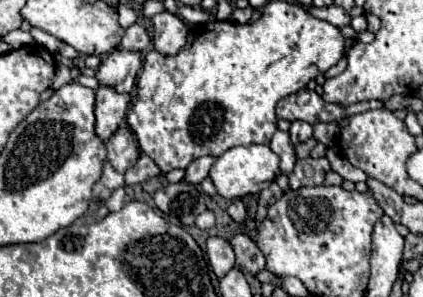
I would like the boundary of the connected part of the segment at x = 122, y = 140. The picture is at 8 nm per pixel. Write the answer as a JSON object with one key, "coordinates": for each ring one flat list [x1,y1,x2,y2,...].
{"coordinates":[[119,128,107,142,107,160,111,162,111,166,125,174,131,166,135,166,135,162,139,160,139,146,135,142,135,136,129,128]]}

